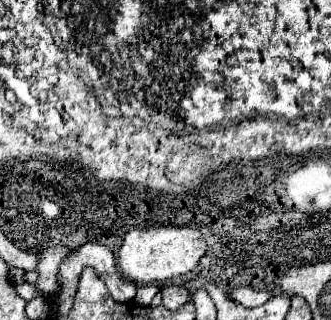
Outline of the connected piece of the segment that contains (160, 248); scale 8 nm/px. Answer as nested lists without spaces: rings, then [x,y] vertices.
[[[151,227],[151,229],[133,229],[125,235],[123,245],[117,255],[119,271],[125,279],[133,283],[153,283],[161,285],[173,277],[193,271],[199,259],[205,255],[205,239],[199,231],[191,227]]]

